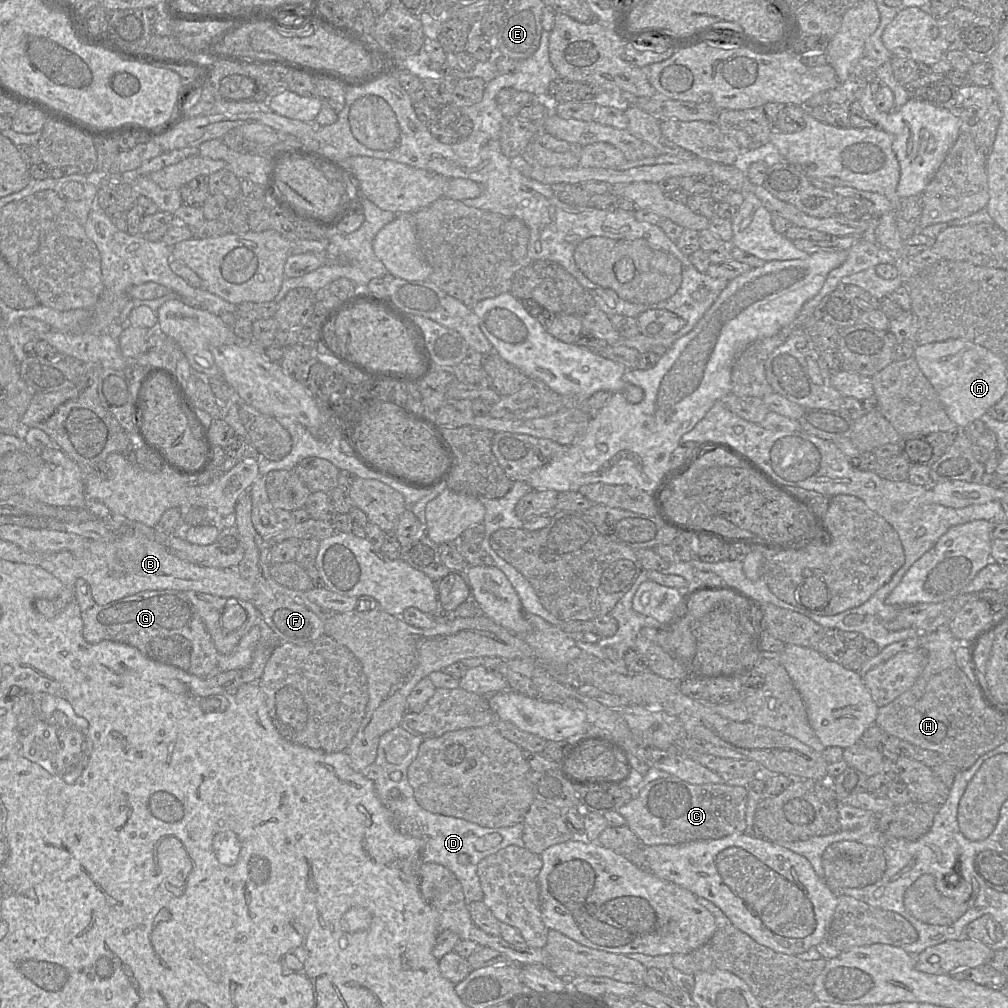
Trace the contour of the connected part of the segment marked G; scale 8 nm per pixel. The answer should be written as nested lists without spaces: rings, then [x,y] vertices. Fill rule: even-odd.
[[[78,579],[73,593],[81,611],[83,637],[88,643],[105,640],[119,642],[137,648],[154,661],[175,666],[201,678],[217,674],[221,654],[216,650],[197,609],[183,591],[143,591],[107,605],[98,605],[88,583]]]

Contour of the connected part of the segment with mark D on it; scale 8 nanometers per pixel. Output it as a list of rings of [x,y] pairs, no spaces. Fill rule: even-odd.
[[[400,726],[389,730],[380,738],[374,763],[362,773],[374,782],[378,798],[391,811],[399,830],[404,834],[424,840],[422,860],[443,865],[456,875],[462,885],[465,902],[468,905],[473,901],[483,900],[483,892],[477,874],[478,863],[507,846],[524,847],[524,825],[521,822],[510,827],[487,828],[464,819],[434,814],[423,809],[418,804],[408,781],[408,768],[417,757],[423,741],[422,737],[413,735]],[[489,834],[501,835],[502,841],[487,851],[478,851],[476,849],[477,840]]]

